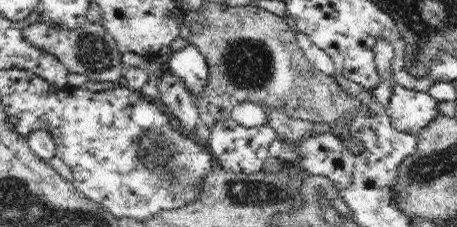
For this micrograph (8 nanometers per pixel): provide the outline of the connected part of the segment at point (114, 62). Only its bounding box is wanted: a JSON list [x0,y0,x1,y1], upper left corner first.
[23,16,125,86]

